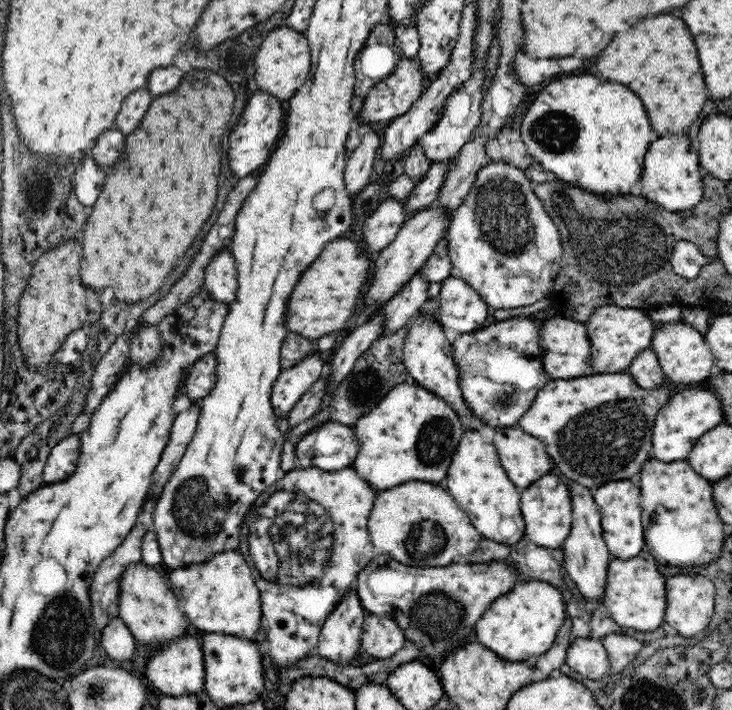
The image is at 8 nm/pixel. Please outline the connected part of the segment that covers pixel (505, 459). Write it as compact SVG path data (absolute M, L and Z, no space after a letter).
M520 426L496 427L493 445L496 447L497 453L500 454L504 470L508 472L510 480L516 486L524 486L524 488L530 486L538 478L542 478L545 474L550 473L550 468L554 464L550 460L550 456L546 454L544 443L535 436L530 436L530 434L524 432Z

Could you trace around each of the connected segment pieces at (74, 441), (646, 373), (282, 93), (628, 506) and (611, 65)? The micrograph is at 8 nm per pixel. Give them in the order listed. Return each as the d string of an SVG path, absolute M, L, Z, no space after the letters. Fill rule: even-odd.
M80 433L64 436L51 448L43 472L46 484L62 482L76 470L80 454Z
M652 348L642 350L629 366L628 372L642 389L653 390L663 386L664 371Z
M288 25L275 27L263 38L262 46L256 54L256 88L287 102L294 96L298 87L309 80L311 69L310 45L305 33L298 32Z
M637 480L607 482L598 487L593 497L601 512L603 539L610 554L622 560L645 554L644 527L641 523L641 490Z
M668 14L648 18L634 28L616 34L608 48L602 50L598 70L606 80L624 84L642 98L650 124L659 137L686 132L708 98L694 38L680 18Z

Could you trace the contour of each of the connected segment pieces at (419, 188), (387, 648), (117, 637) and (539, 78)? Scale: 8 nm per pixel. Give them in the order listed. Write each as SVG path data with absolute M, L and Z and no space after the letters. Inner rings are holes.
M451 159L431 162L430 168L425 172L423 178L416 183L412 194L408 196L408 200L403 201L408 217L412 213L435 203L438 194L440 194L440 188L446 180L446 174L450 172L450 166L452 166Z
M366 613L361 647L373 658L390 658L405 644L405 636L398 624L384 615Z
M119 616L101 630L101 645L112 660L130 660L136 650L135 638Z
M520 51L514 56L512 71L514 71L514 77L520 81L520 85L530 90L534 84L544 85L552 78L556 78L556 74L572 72L582 64L584 60L578 60L572 56L570 58L532 58L524 51Z

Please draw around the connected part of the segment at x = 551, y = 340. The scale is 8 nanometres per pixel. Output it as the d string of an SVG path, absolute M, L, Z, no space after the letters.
M551 317L545 321L540 330L540 347L542 347L542 366L552 379L572 379L592 374L590 368L590 339L586 335L586 325L566 318Z

